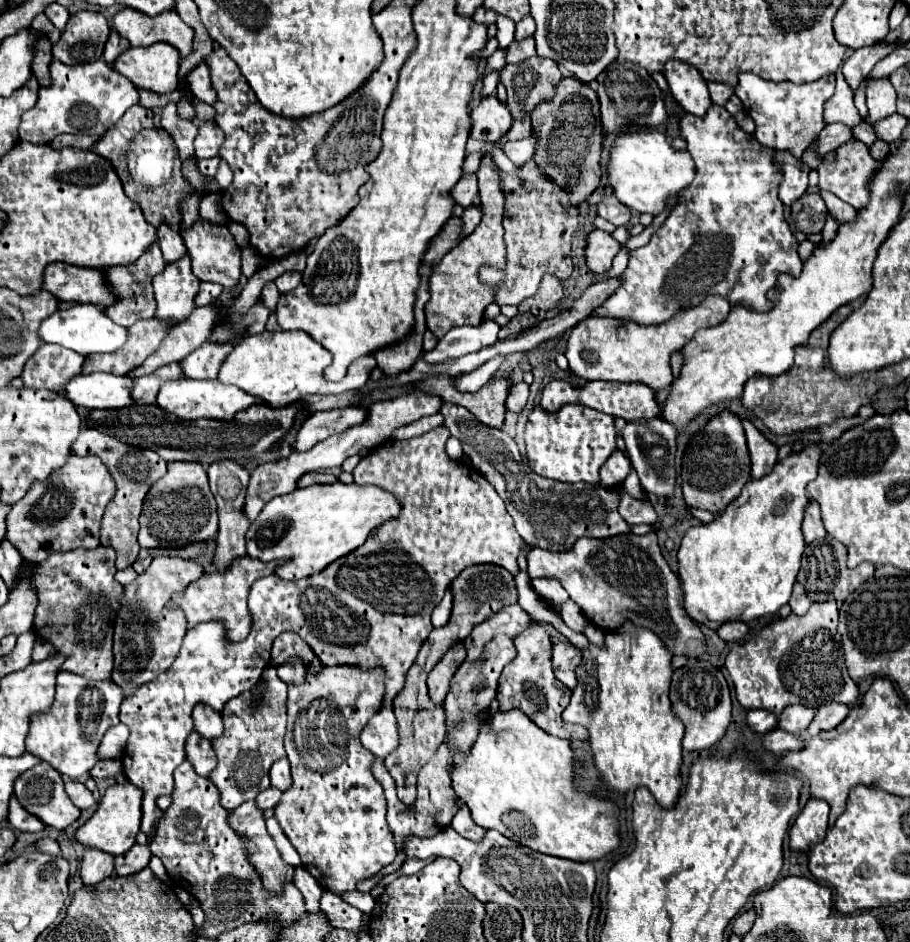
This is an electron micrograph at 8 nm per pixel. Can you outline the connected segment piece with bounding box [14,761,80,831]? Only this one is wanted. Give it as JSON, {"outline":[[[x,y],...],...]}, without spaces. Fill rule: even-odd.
{"outline":[[[40,761],[36,767],[26,771],[24,775],[20,775],[20,779],[16,779],[14,795],[20,799],[20,805],[28,813],[42,819],[48,827],[56,827],[56,829],[64,831],[80,817],[80,809],[74,807],[74,803],[68,799],[68,795],[64,791],[64,781],[62,781],[60,773],[54,767],[48,767],[48,763],[44,763],[44,761]]]}

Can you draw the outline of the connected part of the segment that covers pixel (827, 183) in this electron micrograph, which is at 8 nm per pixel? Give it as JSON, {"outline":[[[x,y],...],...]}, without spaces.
{"outline":[[[850,139],[848,143],[838,147],[838,159],[834,163],[822,161],[822,165],[818,167],[818,187],[832,191],[836,197],[840,197],[842,201],[850,203],[854,209],[860,211],[866,207],[870,199],[870,183],[876,177],[878,169],[880,169],[880,163],[870,155],[870,149],[858,139]]]}

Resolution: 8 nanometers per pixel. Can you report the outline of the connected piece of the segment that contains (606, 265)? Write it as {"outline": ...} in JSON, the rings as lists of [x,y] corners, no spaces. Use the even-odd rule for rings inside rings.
{"outline":[[[592,231],[588,237],[588,247],[586,247],[586,261],[588,267],[596,275],[606,275],[612,267],[612,259],[620,251],[620,243],[606,231]]]}

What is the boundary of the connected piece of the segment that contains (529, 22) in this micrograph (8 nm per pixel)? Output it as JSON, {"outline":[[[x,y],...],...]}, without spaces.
{"outline":[[[528,15],[526,19],[522,19],[518,25],[516,25],[516,41],[520,39],[528,39],[532,37],[536,31],[536,25],[534,25],[534,19]]]}

